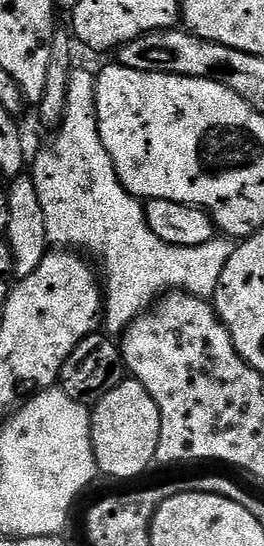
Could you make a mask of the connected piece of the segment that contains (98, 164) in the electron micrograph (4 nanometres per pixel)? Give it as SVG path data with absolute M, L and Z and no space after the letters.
M92 69L71 70L65 115L52 135L53 143L43 147L34 162L32 159L31 177L35 192L39 194L39 204L43 207L43 221L47 224L50 243L57 248L76 248L96 263L103 279L103 326L110 335L120 336L133 321L170 292L184 292L197 298L212 299L213 293L219 288L219 276L223 276L223 268L227 268L227 260L231 256L234 243L224 236L214 236L207 244L199 244L195 248L179 248L175 244L163 244L163 240L159 240L159 236L151 232L142 199L125 191L117 178L107 148L103 148L103 140L97 127L96 83Z

